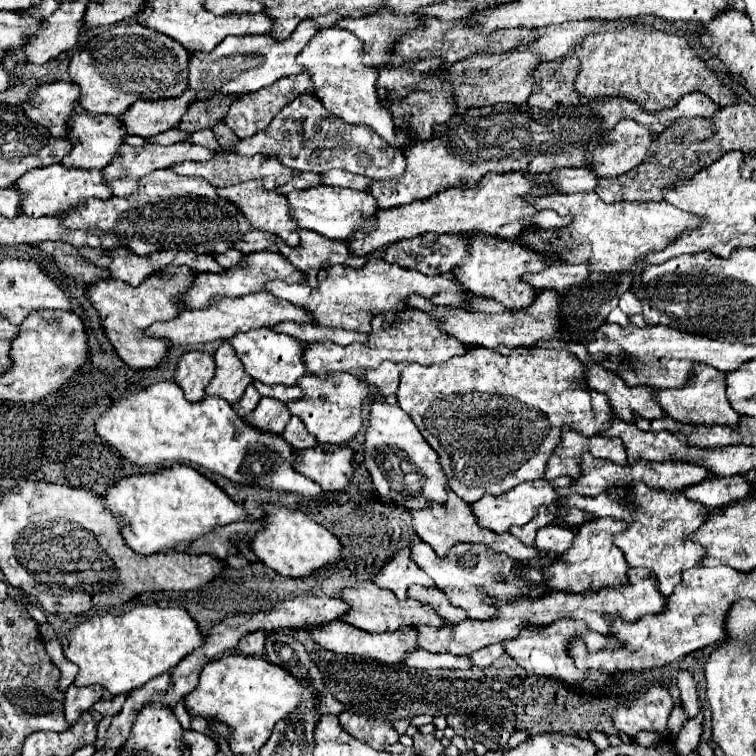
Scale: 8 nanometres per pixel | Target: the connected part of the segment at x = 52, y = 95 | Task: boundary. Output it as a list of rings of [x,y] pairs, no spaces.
[[[53,82],[39,86],[35,96],[21,104],[25,114],[43,124],[55,138],[69,134],[69,118],[79,100],[79,86],[73,82]]]

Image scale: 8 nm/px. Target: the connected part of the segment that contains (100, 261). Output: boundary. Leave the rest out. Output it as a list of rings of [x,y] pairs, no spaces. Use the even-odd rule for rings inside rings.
[[[83,246],[79,248],[79,254],[87,260],[91,260],[93,264],[101,266],[101,268],[107,268],[109,266],[109,256],[105,256],[105,250],[101,248],[89,248],[89,246]]]

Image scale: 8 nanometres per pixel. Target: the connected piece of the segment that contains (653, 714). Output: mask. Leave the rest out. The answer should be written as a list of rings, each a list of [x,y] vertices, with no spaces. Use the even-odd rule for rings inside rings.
[[[651,686],[643,698],[629,702],[627,706],[617,706],[613,722],[629,736],[635,736],[641,730],[665,732],[671,708],[671,694],[661,686]]]

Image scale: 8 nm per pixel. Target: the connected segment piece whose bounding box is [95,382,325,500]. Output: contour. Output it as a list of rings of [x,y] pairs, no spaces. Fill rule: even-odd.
[[[159,382],[141,392],[127,394],[95,422],[95,428],[101,438],[141,468],[191,464],[243,486],[295,492],[311,500],[321,500],[325,494],[317,482],[295,470],[299,452],[283,436],[257,432],[257,428],[233,412],[227,400],[207,396],[203,402],[187,402],[175,382]]]

